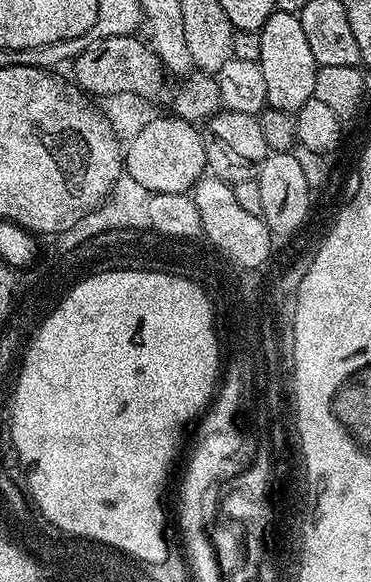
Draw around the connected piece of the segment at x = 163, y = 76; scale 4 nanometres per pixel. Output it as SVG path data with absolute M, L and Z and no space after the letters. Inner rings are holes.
M137 34L117 35L104 37L88 45L88 49L84 49L84 53L80 53L72 61L73 82L91 97L128 93L138 95L147 101L154 101L154 98L165 89L168 75L156 53L151 50L149 42L138 38Z

